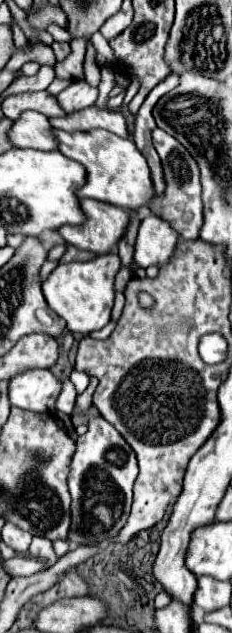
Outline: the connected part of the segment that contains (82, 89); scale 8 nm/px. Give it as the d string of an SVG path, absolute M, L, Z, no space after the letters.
M72 81L64 91L60 91L56 95L58 105L66 113L74 113L74 111L80 111L84 107L94 105L96 97L98 97L98 89L90 87L86 81Z

